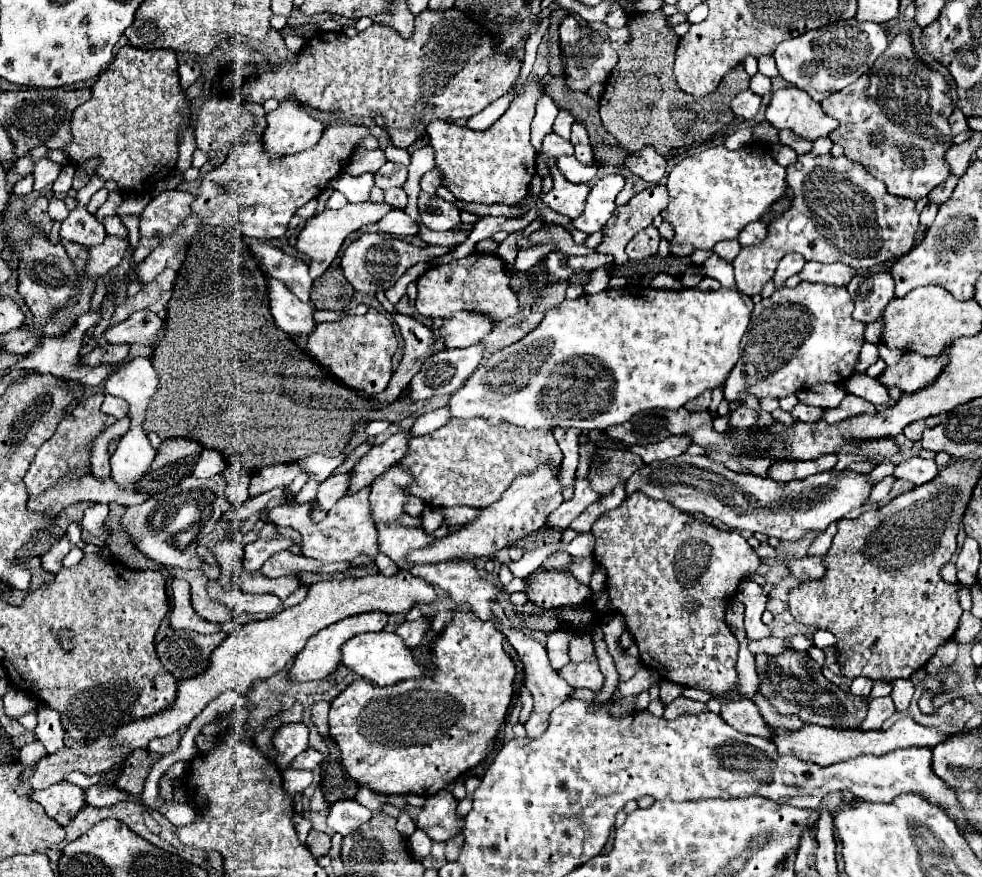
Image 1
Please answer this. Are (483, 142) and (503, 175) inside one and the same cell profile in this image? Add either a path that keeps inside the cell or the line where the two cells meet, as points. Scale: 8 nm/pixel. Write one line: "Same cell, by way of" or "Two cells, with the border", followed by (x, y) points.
Same cell, by way of (501, 152)

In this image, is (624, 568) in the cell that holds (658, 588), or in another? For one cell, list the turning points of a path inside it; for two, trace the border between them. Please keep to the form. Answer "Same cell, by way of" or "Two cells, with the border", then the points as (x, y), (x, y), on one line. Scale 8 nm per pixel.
Same cell, by way of (644, 581)

